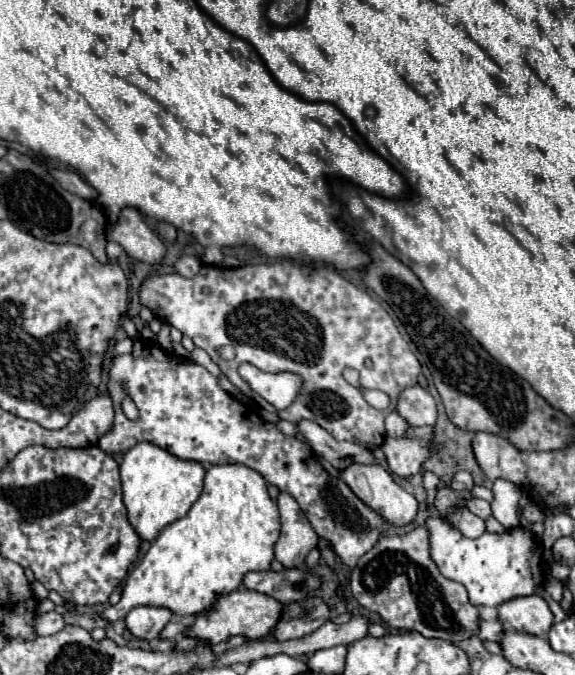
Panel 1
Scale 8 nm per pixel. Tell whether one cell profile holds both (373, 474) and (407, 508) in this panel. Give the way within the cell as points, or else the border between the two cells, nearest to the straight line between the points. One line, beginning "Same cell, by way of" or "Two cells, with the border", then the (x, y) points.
Same cell, by way of (390, 501)

